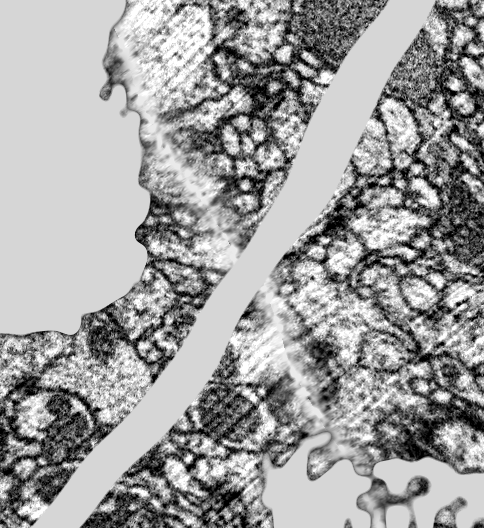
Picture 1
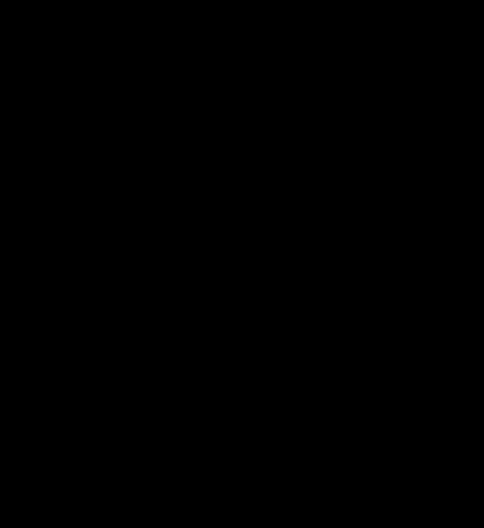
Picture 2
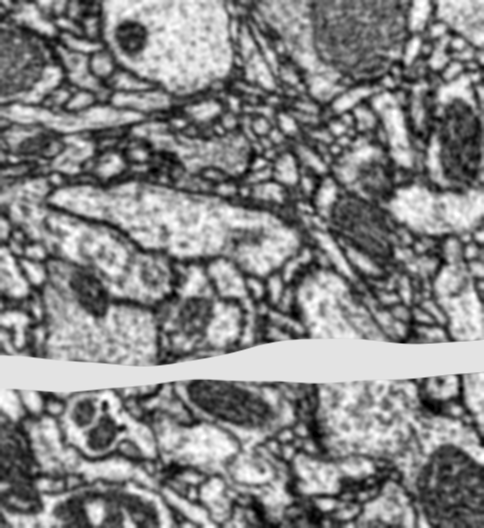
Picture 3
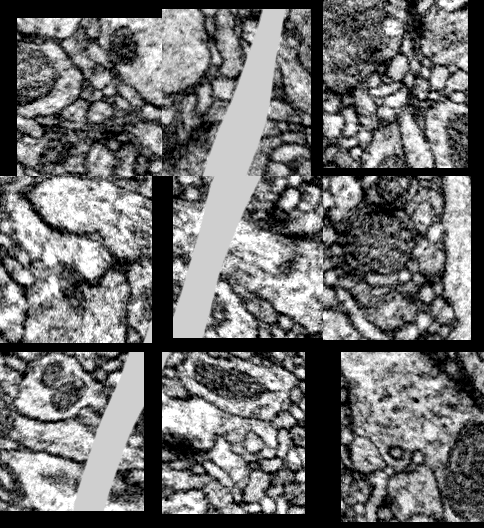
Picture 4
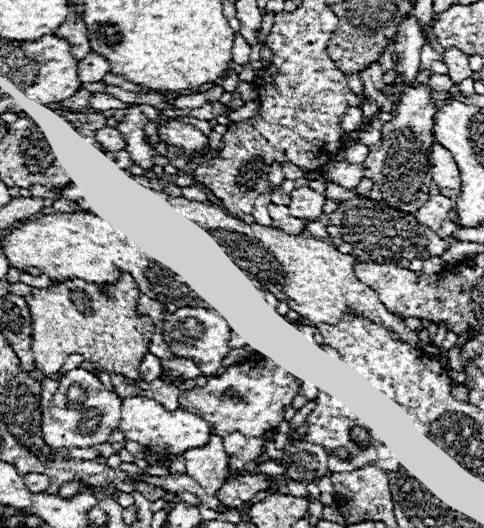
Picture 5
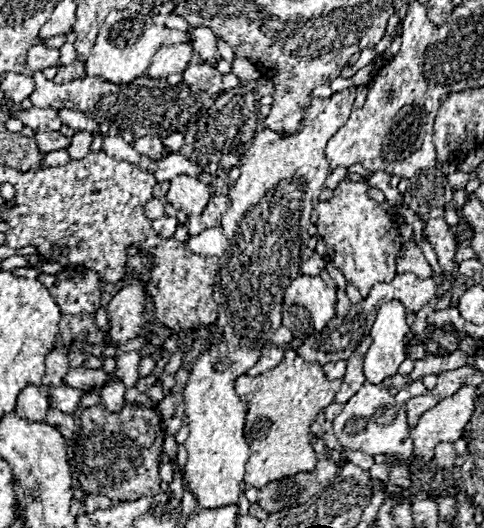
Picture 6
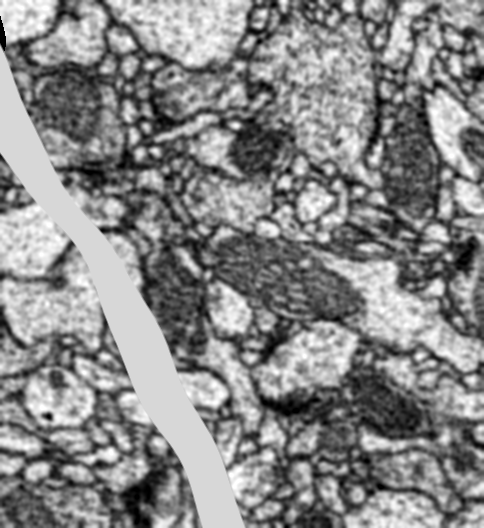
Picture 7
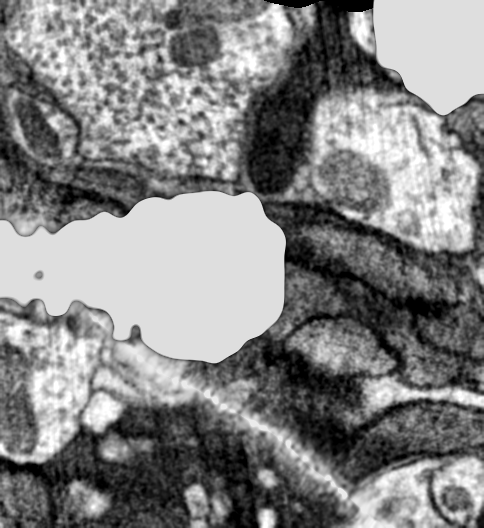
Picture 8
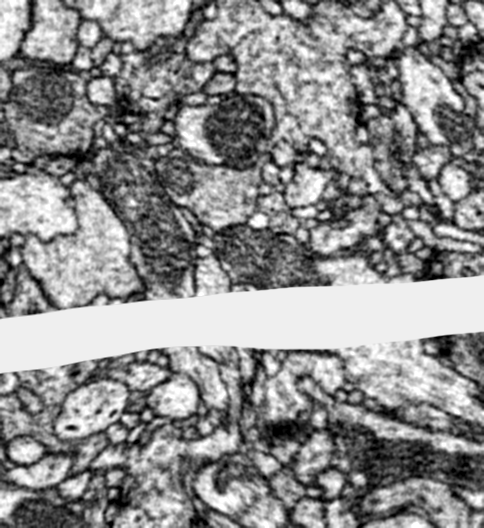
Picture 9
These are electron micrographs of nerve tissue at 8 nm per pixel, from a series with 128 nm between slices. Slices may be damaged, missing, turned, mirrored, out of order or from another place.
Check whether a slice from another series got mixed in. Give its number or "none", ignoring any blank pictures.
8

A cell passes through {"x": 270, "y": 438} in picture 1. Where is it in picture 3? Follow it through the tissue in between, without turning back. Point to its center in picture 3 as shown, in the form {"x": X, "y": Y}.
{"x": 251, "y": 413}

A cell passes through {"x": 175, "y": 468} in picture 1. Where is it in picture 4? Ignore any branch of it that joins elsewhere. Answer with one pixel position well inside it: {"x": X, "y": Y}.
{"x": 54, "y": 389}

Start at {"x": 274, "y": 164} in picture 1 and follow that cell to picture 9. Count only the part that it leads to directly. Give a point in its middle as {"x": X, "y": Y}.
{"x": 307, "y": 190}

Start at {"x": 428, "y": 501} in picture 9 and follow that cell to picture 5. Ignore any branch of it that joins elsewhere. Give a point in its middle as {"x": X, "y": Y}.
{"x": 362, "y": 496}

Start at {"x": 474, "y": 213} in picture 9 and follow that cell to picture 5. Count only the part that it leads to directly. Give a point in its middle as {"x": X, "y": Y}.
{"x": 452, "y": 296}

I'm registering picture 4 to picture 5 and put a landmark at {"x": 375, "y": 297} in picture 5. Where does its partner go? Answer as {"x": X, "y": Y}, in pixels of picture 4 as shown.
{"x": 361, "y": 316}

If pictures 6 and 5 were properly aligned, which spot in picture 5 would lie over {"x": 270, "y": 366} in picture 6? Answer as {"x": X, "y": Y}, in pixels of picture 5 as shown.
{"x": 140, "y": 298}

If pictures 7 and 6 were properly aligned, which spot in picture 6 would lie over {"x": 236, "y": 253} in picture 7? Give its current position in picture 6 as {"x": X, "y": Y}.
{"x": 246, "y": 281}

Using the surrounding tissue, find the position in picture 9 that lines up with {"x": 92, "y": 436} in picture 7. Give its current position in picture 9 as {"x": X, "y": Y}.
{"x": 113, "y": 440}

